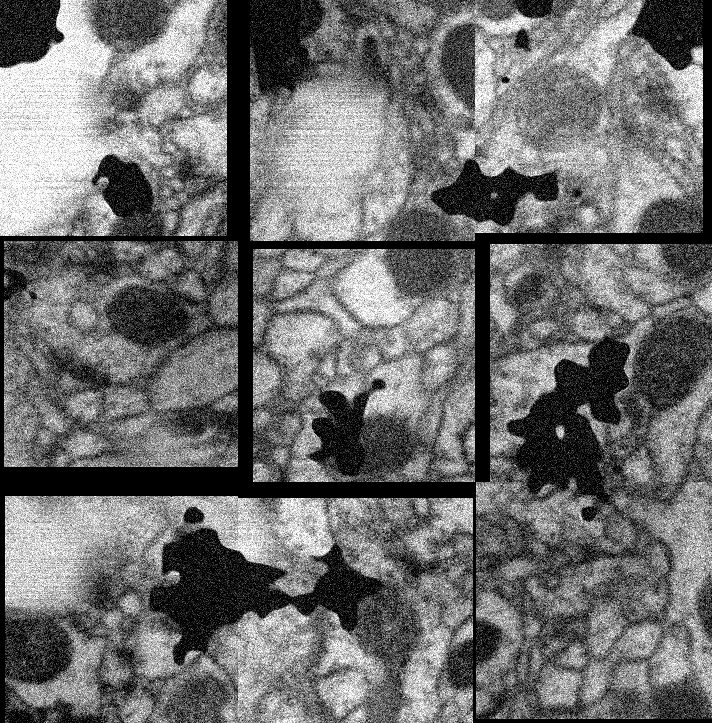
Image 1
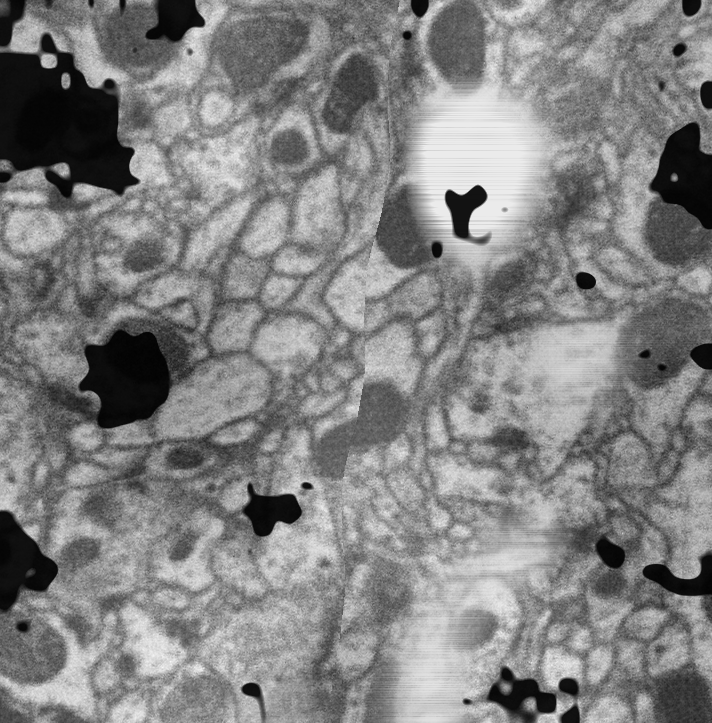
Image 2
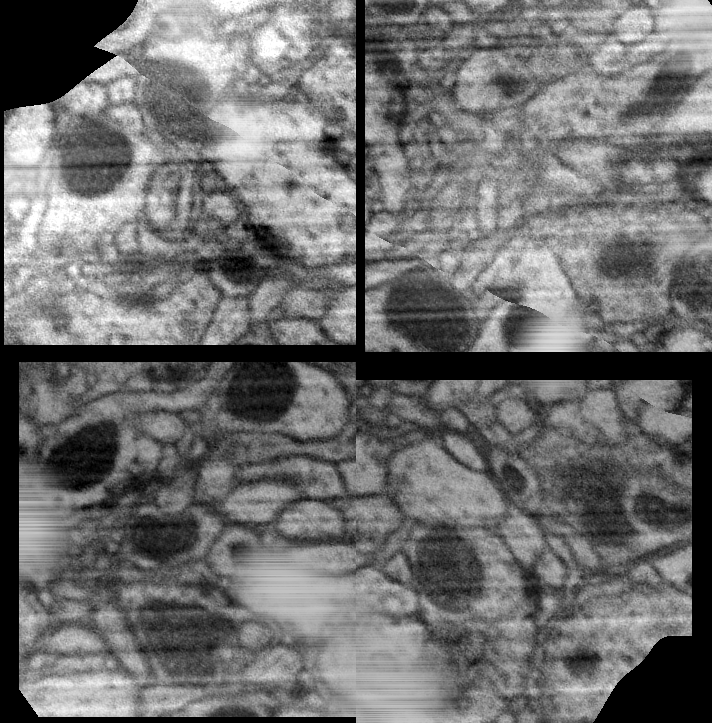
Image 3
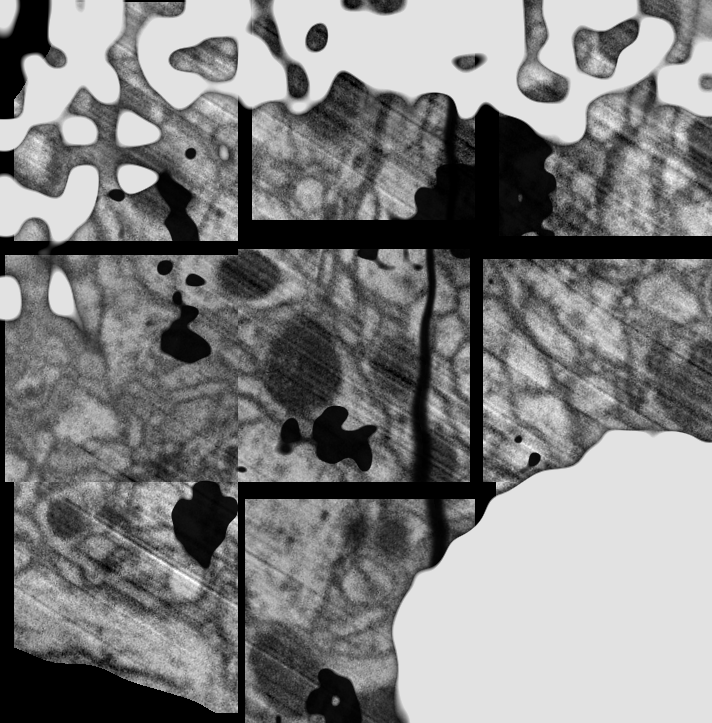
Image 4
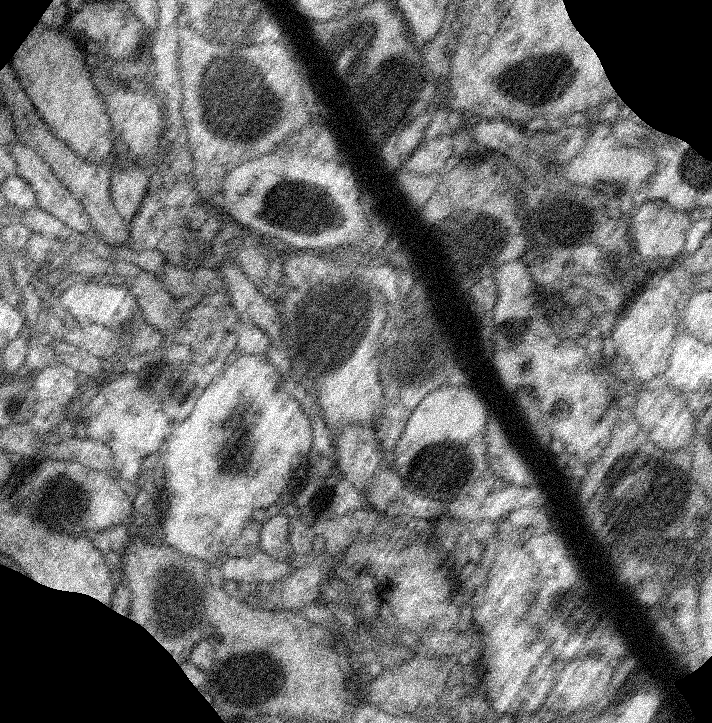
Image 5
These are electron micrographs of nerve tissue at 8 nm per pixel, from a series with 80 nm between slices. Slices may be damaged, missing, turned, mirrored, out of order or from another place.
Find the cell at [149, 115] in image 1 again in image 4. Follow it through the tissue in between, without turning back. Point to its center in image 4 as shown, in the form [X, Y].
[665, 295]

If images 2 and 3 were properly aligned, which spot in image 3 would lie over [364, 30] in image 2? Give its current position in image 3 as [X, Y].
[101, 559]

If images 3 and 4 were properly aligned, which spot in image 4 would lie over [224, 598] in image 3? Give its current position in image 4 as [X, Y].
[634, 379]

